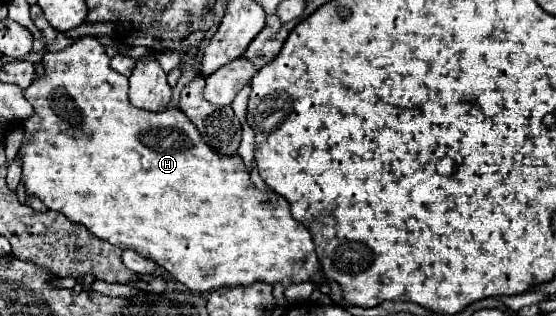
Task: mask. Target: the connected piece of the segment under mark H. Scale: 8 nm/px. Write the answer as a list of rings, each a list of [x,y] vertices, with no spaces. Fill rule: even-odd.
[[[82,37],[58,53],[44,53],[42,65],[44,65],[44,75],[36,77],[32,81],[32,85],[28,89],[24,89],[24,97],[34,107],[34,115],[24,119],[22,123],[18,123],[24,129],[24,139],[22,139],[22,145],[16,155],[20,157],[22,183],[24,183],[26,195],[38,197],[48,209],[66,215],[66,219],[70,219],[72,223],[84,225],[94,237],[104,239],[120,249],[132,249],[138,255],[148,257],[158,267],[164,267],[176,281],[184,283],[190,291],[196,291],[196,293],[204,293],[204,291],[220,289],[220,287],[252,285],[258,279],[266,281],[268,285],[282,283],[284,287],[288,287],[290,283],[308,281],[318,271],[320,263],[318,263],[318,257],[314,251],[312,235],[302,223],[298,223],[296,219],[290,217],[290,203],[282,195],[276,195],[274,191],[270,191],[270,193],[258,191],[250,183],[250,175],[244,169],[242,159],[238,155],[222,157],[214,149],[210,149],[202,141],[198,129],[188,121],[188,117],[180,109],[170,107],[162,113],[148,113],[148,111],[134,107],[128,99],[128,79],[110,69],[110,59],[104,53],[104,47],[94,37]]]

